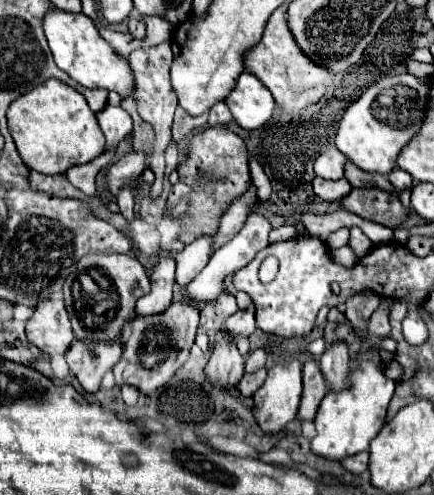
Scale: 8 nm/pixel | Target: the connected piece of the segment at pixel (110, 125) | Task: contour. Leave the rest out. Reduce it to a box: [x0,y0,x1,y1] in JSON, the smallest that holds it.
[97,105,133,151]

